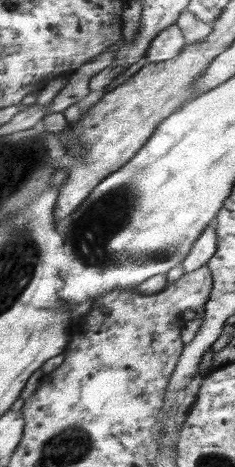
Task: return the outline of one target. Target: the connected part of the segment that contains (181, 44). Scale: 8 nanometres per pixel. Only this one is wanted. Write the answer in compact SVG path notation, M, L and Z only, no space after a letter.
M174 24L162 30L156 38L150 42L150 47L146 51L147 63L165 62L178 56L180 51L186 46L180 28Z

